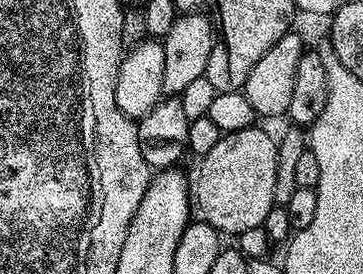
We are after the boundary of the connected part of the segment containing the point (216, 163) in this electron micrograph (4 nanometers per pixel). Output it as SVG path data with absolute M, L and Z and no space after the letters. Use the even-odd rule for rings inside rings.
M261 127L243 129L220 136L218 144L210 150L210 155L199 158L200 174L194 177L194 205L200 208L199 216L213 225L222 235L239 235L242 231L250 231L263 226L266 215L270 215L274 199L275 163L277 138L271 137Z

